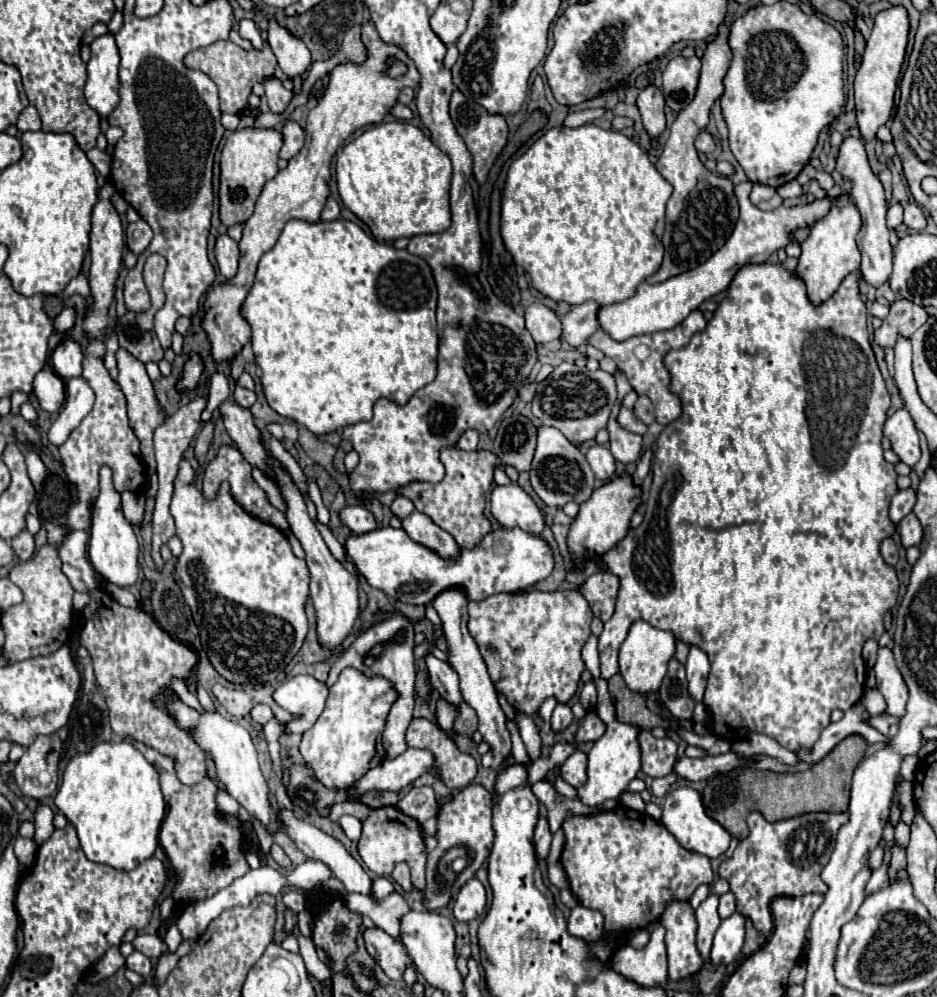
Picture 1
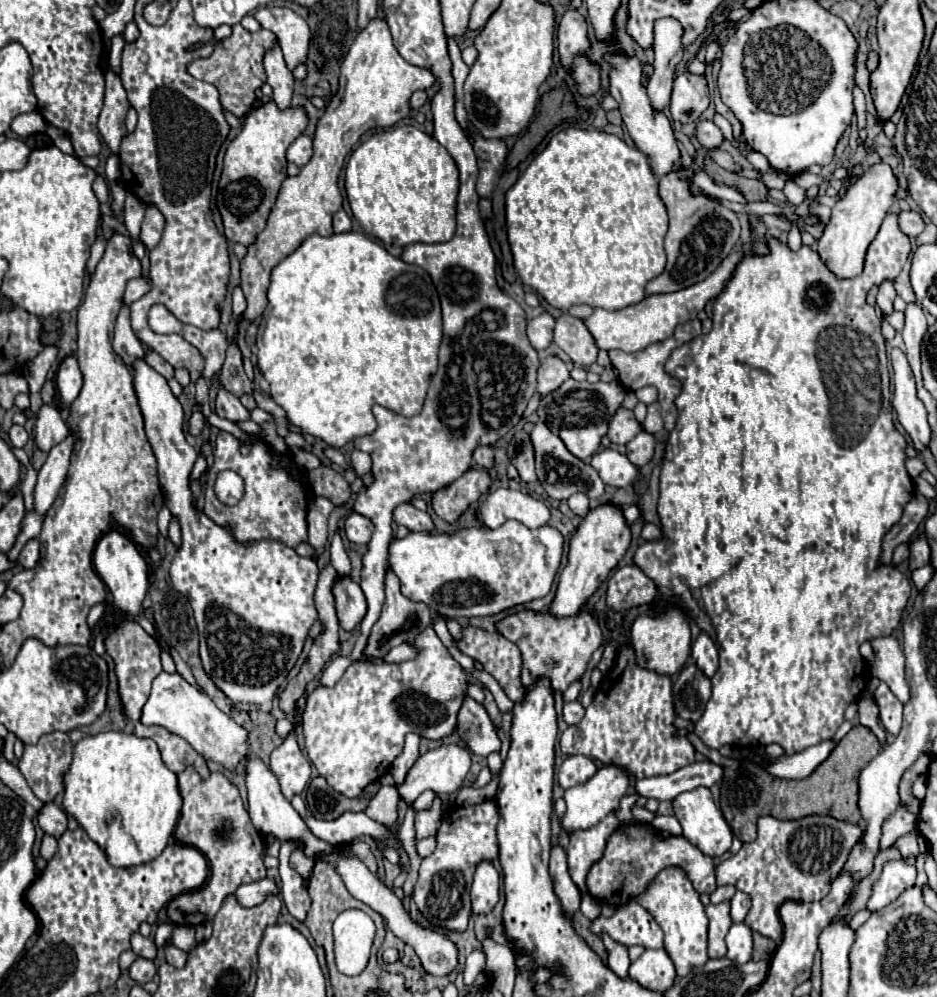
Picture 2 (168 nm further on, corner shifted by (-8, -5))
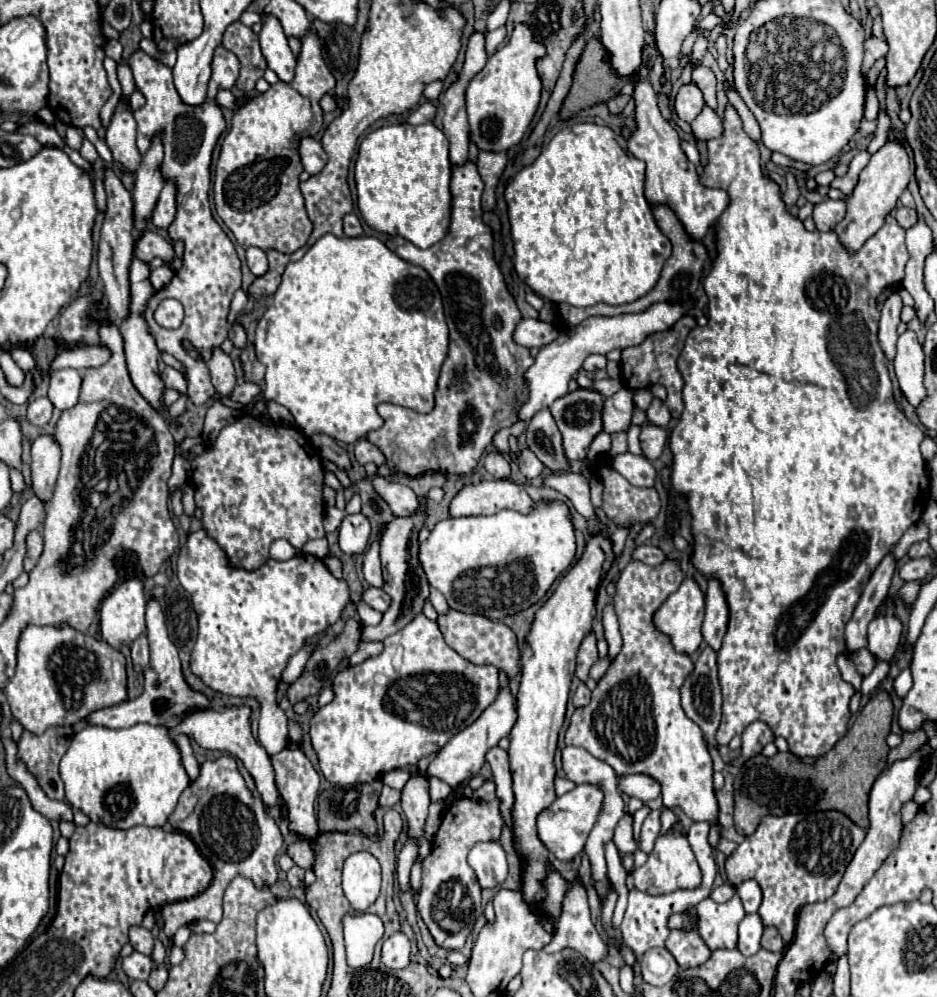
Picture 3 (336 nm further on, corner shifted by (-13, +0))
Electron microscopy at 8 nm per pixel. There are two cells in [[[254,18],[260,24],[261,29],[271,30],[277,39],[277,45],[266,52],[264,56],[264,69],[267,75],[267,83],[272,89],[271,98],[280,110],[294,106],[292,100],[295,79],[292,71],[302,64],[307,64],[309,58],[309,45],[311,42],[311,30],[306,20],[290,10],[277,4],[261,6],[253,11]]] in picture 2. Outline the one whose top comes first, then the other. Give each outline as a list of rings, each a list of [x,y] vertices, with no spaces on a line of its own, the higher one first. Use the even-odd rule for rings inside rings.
[[[277,4],[261,6],[253,11],[253,15],[261,29],[275,34],[288,69],[293,71],[307,64],[311,30],[302,16]]]
[[[280,45],[266,52],[264,56],[264,69],[267,75],[267,83],[272,89],[271,98],[280,110],[294,106],[292,100],[295,79],[292,71],[287,68]]]

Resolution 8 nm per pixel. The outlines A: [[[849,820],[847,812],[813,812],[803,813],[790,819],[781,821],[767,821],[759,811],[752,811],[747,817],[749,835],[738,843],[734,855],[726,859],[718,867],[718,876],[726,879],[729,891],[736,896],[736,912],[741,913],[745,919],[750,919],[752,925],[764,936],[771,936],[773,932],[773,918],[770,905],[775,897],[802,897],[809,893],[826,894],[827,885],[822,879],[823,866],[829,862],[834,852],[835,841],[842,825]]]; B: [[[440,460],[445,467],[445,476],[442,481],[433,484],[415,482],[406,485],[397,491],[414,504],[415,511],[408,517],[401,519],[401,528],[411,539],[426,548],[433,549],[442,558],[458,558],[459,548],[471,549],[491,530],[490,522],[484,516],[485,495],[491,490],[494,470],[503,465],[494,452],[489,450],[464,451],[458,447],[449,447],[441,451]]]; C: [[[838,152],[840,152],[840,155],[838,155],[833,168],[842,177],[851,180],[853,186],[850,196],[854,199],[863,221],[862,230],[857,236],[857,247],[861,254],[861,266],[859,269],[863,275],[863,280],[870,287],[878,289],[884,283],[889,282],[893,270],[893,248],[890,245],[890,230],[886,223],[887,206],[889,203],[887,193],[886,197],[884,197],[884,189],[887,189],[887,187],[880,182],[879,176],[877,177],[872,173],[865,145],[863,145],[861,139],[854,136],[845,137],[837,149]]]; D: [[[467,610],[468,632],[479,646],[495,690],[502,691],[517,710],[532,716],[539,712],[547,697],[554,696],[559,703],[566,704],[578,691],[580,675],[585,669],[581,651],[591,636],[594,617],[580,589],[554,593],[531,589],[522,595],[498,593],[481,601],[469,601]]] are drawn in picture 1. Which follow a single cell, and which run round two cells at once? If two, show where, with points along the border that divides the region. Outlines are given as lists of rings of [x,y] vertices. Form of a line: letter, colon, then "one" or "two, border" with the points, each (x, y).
A: one
B: two, border (415, 510), (427, 514), (453, 538), (459, 547)
C: one
D: one

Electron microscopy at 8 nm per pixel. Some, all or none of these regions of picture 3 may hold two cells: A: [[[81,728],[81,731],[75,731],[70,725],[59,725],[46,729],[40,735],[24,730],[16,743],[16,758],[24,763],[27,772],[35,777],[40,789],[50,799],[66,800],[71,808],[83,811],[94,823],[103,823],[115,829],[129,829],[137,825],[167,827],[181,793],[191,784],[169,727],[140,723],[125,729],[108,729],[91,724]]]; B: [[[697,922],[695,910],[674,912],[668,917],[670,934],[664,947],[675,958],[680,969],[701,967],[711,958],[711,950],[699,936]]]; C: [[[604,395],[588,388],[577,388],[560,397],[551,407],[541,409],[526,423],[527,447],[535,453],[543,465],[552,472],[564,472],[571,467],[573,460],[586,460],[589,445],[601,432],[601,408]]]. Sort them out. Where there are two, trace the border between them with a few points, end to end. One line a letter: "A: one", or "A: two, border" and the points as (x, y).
A: two, border (75, 731), (58, 763), (58, 775), (63, 783), (66, 799)
B: two, border (670, 930), (684, 931), (697, 930)
C: two, border (548, 407), (561, 436), (564, 457), (569, 462)

